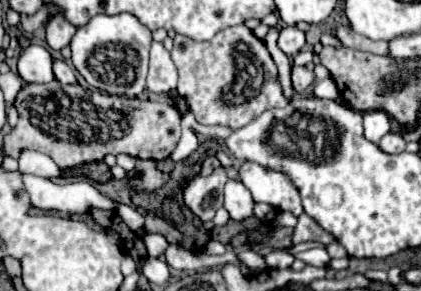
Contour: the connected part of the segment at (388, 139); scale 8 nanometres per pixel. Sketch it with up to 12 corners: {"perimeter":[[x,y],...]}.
{"perimeter":[[387,133],[379,149],[395,155],[405,151],[401,133]]}

